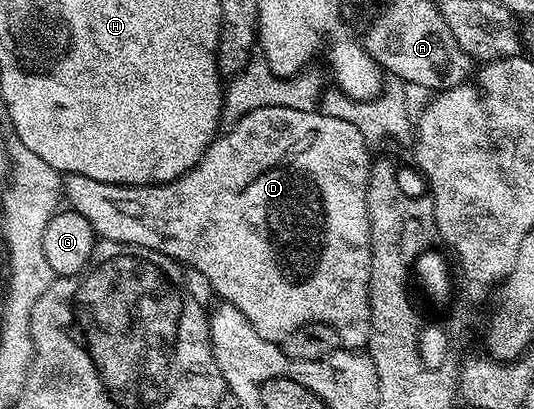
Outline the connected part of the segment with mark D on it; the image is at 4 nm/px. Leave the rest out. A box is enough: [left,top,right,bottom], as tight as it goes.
[63,107,371,349]

